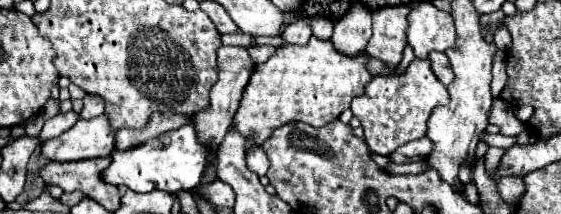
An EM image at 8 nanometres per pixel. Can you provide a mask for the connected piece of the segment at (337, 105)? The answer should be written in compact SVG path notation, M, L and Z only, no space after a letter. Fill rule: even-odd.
M310 38L308 44L282 44L270 56L268 62L258 64L244 96L240 108L234 116L236 130L242 136L254 136L262 144L270 132L286 122L308 122L312 126L324 126L336 120L352 102L352 96L364 94L364 86L370 82L372 74L368 70L370 56L366 52L358 56L342 54L334 48L330 40Z

